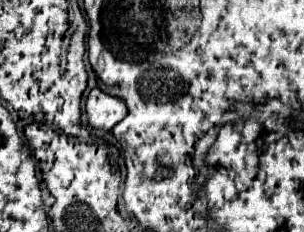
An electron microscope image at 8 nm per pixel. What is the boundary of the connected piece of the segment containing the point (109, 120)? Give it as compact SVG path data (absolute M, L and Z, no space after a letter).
M96 87L88 95L86 113L88 113L88 121L94 129L110 131L120 119L124 119L124 115L128 113L128 107L122 99L112 97Z

